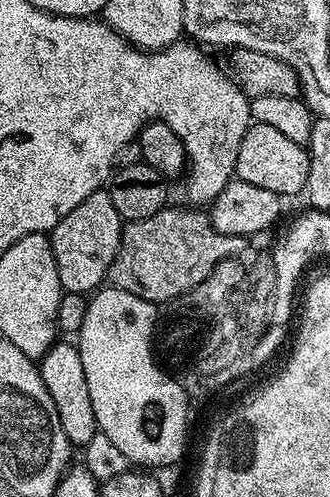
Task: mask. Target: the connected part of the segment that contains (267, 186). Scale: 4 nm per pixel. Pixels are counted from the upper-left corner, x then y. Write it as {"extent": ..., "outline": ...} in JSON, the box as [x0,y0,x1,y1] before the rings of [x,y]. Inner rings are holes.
{"extent":[234,123,310,199],"outline":[[[263,123],[248,126],[246,135],[242,135],[242,143],[234,154],[236,159],[235,176],[246,183],[254,183],[254,187],[263,187],[266,191],[274,191],[281,199],[288,199],[295,193],[304,193],[306,179],[310,171],[310,159],[305,146],[294,143],[294,139],[282,135],[275,127]]]}

